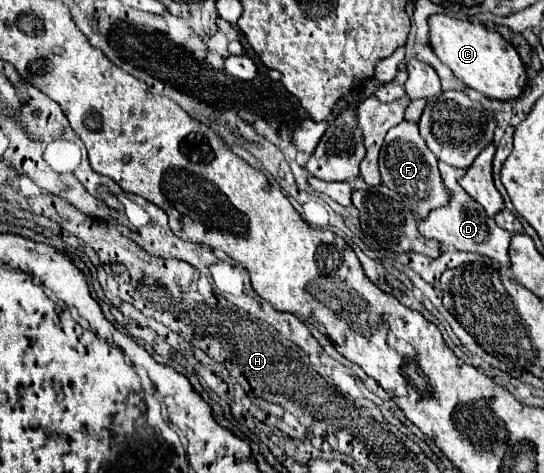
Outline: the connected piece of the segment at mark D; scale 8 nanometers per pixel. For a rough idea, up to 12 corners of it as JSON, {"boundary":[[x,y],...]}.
{"boundary":[[439,162],[453,200],[419,232],[509,268],[511,234],[461,190],[465,170]]}

